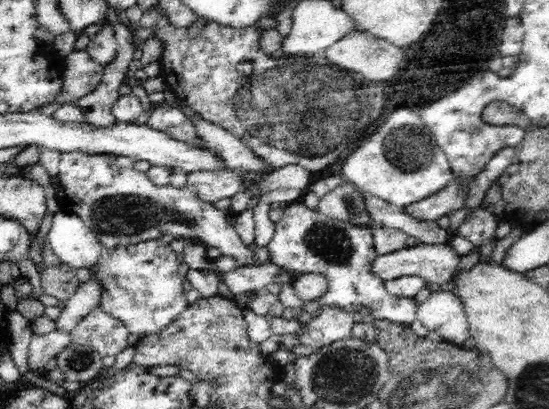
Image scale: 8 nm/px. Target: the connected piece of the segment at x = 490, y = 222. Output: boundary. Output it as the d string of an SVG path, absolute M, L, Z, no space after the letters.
M479 206L472 209L457 228L457 235L467 239L467 241L479 248L483 243L496 239L495 229L497 229L499 223L500 220L497 219L497 216L489 208Z

